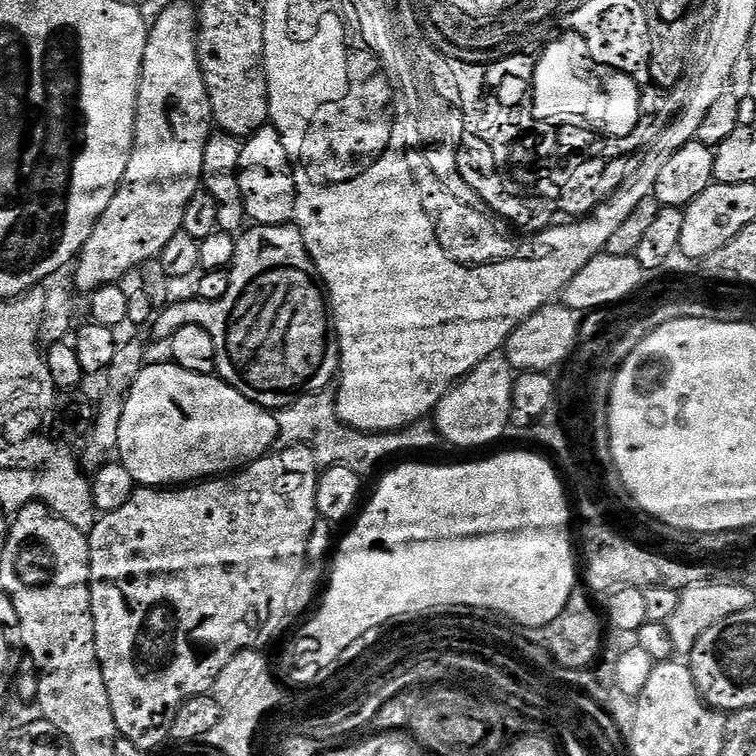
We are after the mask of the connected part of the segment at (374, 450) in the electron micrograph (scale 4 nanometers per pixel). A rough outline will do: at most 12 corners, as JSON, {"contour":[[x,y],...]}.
{"contour":[[336,392],[275,413],[279,439],[310,448],[320,466],[372,472],[399,452],[438,444],[431,423],[356,432]]}

